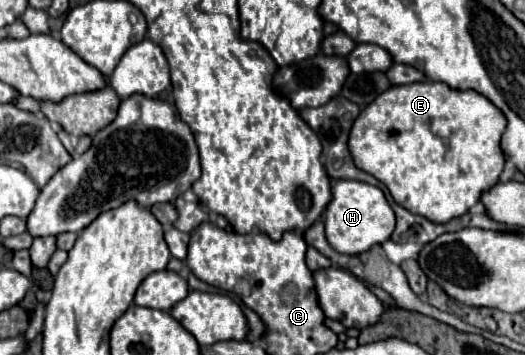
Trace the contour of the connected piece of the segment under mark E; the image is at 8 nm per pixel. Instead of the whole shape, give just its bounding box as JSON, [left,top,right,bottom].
[349,81,505,223]

